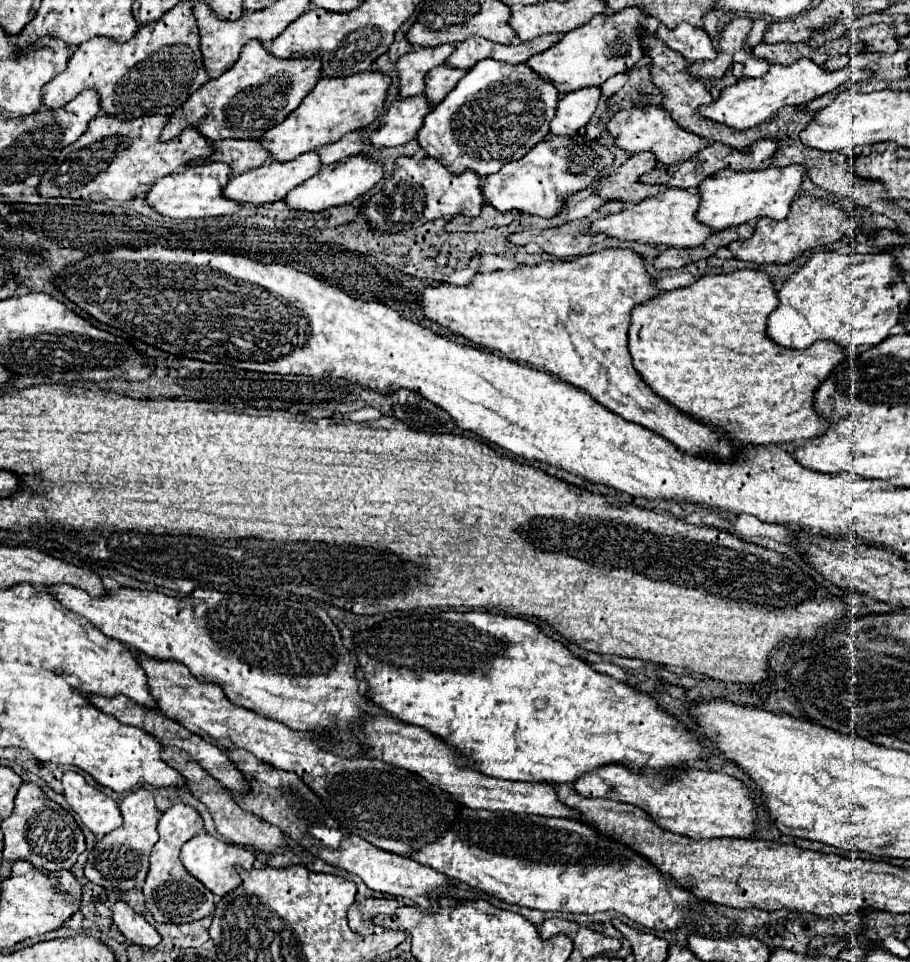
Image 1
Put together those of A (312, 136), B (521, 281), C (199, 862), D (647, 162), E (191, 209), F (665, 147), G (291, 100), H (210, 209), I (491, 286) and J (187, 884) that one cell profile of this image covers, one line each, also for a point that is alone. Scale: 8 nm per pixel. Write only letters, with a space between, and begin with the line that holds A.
A
B I
C
D
E H
F
G
J

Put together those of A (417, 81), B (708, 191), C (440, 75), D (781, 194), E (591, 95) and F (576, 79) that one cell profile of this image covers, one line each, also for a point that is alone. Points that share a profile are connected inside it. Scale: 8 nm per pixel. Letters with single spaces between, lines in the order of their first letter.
A
B D
C
E
F

